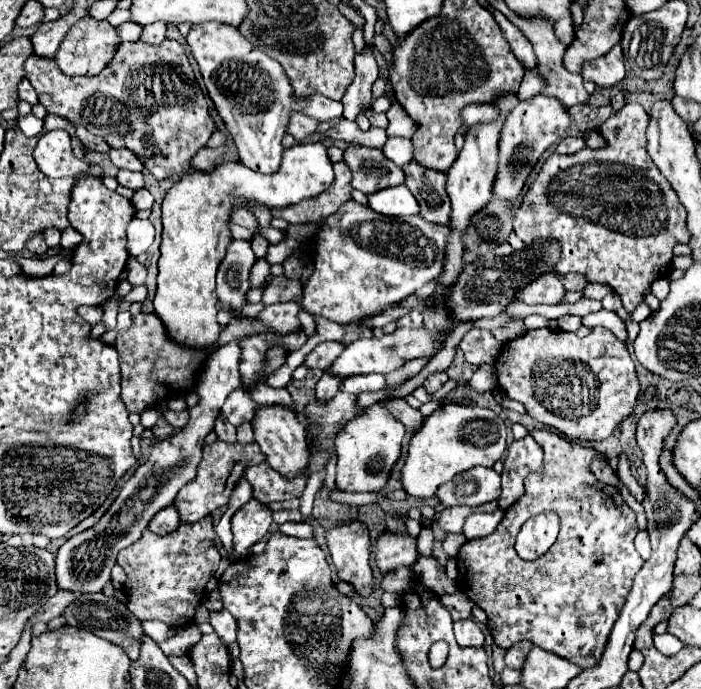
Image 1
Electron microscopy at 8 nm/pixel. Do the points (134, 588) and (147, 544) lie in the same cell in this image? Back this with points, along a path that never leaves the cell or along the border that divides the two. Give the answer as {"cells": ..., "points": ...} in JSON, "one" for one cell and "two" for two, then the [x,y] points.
{"cells":"one","points":[[149,567]]}

